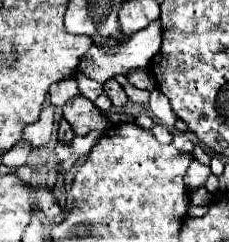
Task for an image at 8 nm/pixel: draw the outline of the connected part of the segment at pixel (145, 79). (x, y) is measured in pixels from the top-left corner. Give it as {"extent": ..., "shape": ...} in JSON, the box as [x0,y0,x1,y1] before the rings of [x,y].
{"extent":[127,69,156,92],"shape":[[[135,69],[127,74],[129,82],[138,89],[152,92],[156,88],[154,76],[143,69]]]}

